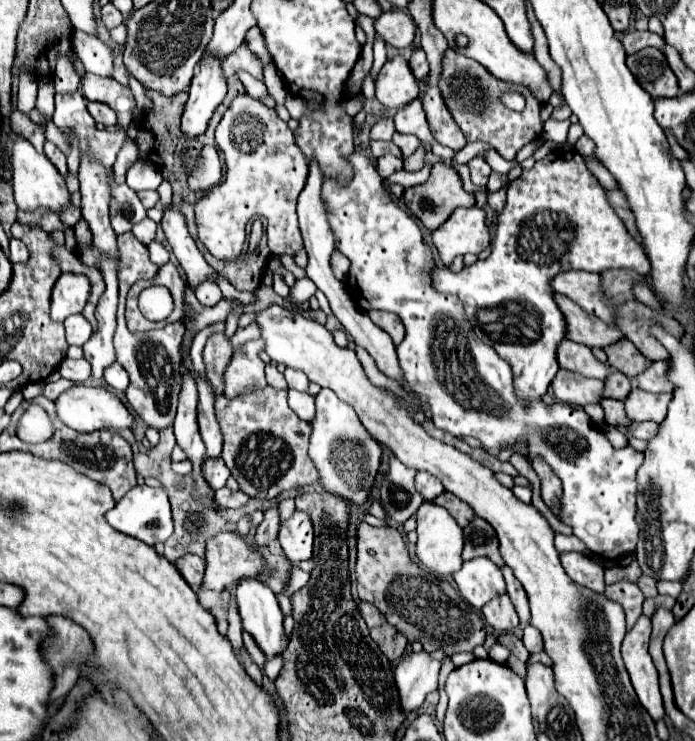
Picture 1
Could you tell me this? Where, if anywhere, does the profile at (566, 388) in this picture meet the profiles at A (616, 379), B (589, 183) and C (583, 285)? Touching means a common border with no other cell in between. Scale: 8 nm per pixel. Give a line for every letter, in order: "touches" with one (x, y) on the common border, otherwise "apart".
A: touches (602, 388)
B: touches (552, 379)
C: apart

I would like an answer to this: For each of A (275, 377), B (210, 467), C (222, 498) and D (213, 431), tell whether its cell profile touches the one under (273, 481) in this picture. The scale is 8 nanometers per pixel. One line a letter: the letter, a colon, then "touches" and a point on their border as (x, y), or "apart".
A: touches (277, 388)
B: touches (226, 465)
C: touches (244, 493)
D: touches (219, 426)

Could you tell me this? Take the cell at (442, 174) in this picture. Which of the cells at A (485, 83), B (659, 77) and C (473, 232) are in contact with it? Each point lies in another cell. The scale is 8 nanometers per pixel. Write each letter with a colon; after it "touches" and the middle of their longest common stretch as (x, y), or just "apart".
A: apart
B: apart
C: touches (450, 214)

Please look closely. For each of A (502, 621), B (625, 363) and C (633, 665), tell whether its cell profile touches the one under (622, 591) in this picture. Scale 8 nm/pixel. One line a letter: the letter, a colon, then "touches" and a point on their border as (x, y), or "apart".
A: apart
B: apart
C: touches (634, 623)

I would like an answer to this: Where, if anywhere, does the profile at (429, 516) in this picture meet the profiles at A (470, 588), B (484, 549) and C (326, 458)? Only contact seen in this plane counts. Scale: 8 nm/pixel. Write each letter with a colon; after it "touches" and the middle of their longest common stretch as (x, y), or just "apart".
A: touches (456, 571)
B: touches (463, 545)
C: apart

